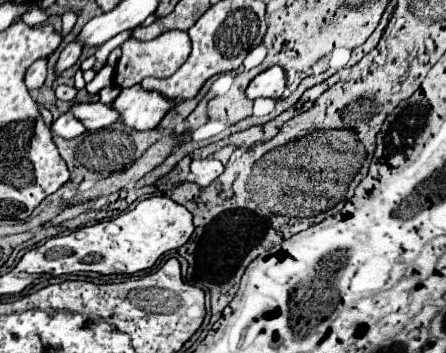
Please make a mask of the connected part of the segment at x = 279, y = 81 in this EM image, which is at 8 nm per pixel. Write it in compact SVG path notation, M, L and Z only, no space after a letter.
M272 66L268 70L264 70L262 74L258 74L246 90L246 96L250 100L256 98L280 98L282 92L286 88L286 72L280 66Z

